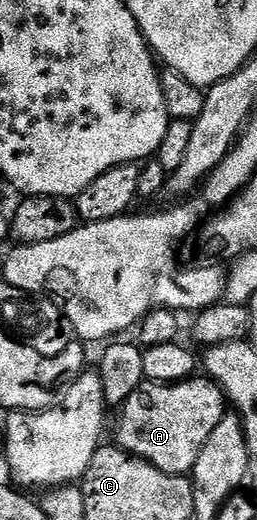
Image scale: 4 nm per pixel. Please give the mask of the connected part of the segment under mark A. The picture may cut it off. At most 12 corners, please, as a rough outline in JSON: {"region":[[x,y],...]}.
{"region":[[206,377],[145,382],[115,446],[188,475],[226,414]]}

